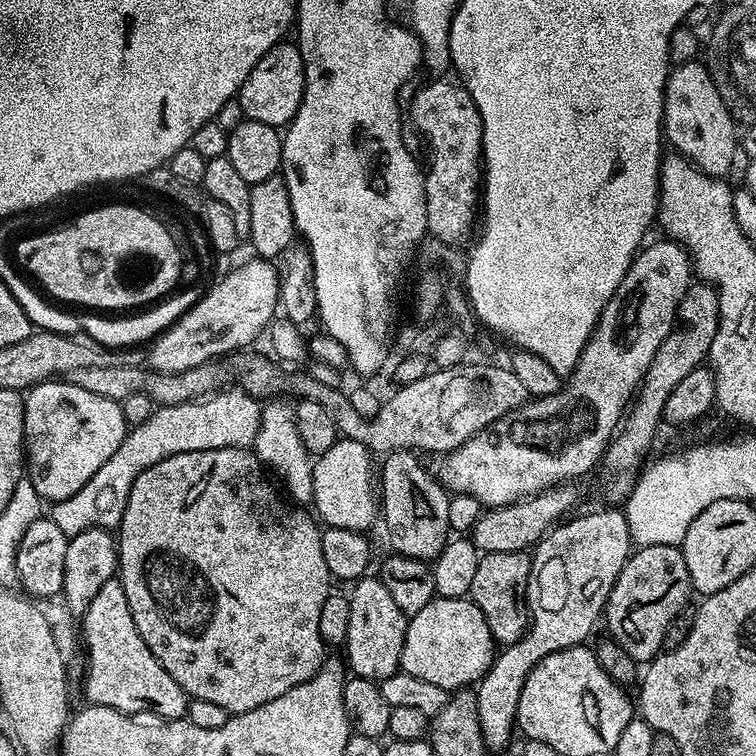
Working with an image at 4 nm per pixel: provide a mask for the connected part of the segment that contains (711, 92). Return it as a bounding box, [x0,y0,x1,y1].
[663,63,738,177]

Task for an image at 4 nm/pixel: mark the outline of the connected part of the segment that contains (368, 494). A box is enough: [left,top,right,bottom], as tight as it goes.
[312,438,380,531]

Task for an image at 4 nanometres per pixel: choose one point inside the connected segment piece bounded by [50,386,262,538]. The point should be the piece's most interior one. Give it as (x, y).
(230, 418)

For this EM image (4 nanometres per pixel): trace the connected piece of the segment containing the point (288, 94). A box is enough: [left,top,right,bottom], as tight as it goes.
[238,43,304,130]

